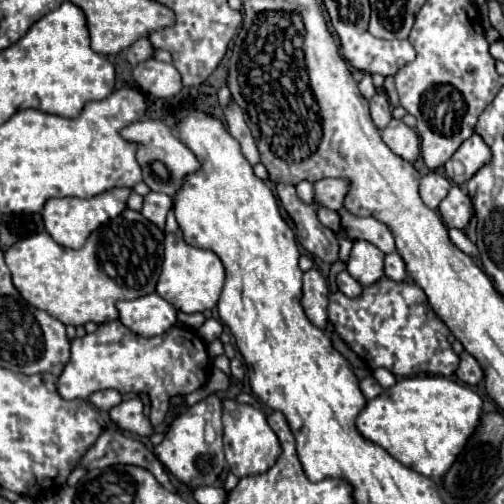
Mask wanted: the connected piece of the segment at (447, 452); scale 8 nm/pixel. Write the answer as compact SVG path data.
M444 376L406 377L380 397L366 403L358 415L358 431L386 449L402 465L426 475L442 477L476 431L482 399L470 387Z

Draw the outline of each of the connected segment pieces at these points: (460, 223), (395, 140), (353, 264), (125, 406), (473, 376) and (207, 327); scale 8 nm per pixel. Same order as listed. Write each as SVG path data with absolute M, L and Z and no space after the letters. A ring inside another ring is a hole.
M454 185L448 191L448 197L444 197L444 201L440 203L438 213L440 213L446 227L464 229L472 219L474 207L472 207L472 201L470 201L468 193L462 187Z
M392 119L388 127L380 133L382 133L382 141L392 149L392 153L396 153L408 163L416 163L416 159L420 157L420 141L414 129L410 129L400 119Z
M354 241L346 269L362 287L368 287L384 277L384 253L368 241Z
M138 399L122 401L120 405L110 409L110 419L124 431L132 431L140 437L152 435L152 425L144 415L144 405Z
M462 351L462 353L460 353L460 367L458 367L458 371L456 371L456 377L458 377L460 381L468 383L468 385L476 385L476 383L484 377L484 373L482 373L478 361L476 361L472 355L466 353L466 351Z
M208 319L208 321L198 329L198 333L204 337L206 343L212 343L214 339L220 337L220 333L222 333L222 325L220 325L216 319Z

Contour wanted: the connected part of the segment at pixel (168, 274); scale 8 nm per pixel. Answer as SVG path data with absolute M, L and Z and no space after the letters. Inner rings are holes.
M174 233L166 235L164 247L166 255L156 293L182 313L198 313L198 311L202 313L206 309L212 309L218 303L224 285L224 265L220 257L212 251L188 245L182 237L176 237Z

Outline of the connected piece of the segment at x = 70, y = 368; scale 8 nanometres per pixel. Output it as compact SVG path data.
M108 321L98 325L98 331L86 333L80 339L72 341L72 357L70 363L64 367L60 379L58 379L58 393L64 399L88 399L92 393L102 389L116 389L120 393L146 393L150 397L150 421L154 427L162 425L166 411L170 407L170 399L176 395L188 395L196 389L200 389L210 375L210 357L206 351L206 343L198 337L196 331L190 331L188 327L172 327L162 335L156 337L140 337L120 325L120 321Z

